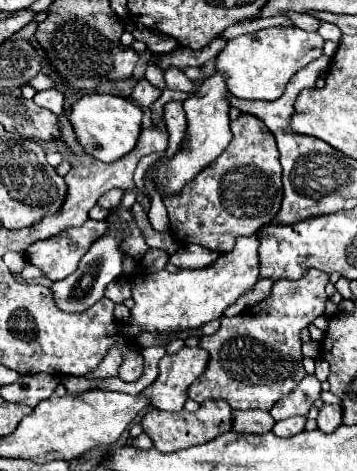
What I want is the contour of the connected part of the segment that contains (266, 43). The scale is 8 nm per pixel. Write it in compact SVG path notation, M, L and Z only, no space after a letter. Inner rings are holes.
M297 26L267 28L231 38L217 56L217 70L227 74L227 86L233 96L245 100L277 100L291 76L323 54L323 44L325 40L319 32L305 32Z

